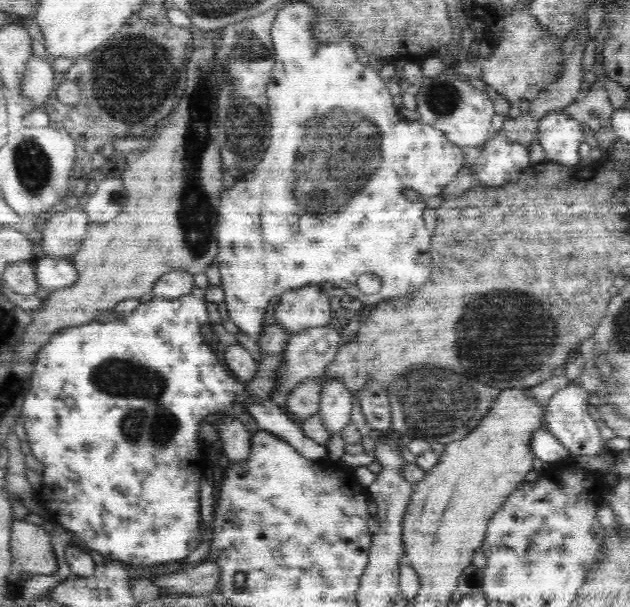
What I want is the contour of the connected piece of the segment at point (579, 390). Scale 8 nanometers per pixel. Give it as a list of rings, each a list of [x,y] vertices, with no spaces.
[[[575,351],[578,356],[568,360],[566,364],[566,376],[573,380],[572,384],[566,385],[564,388],[558,389],[556,394],[550,398],[546,404],[546,413],[544,418],[548,422],[548,431],[560,440],[560,443],[568,450],[570,456],[576,454],[587,454],[588,456],[598,456],[601,452],[601,435],[599,428],[596,427],[596,421],[588,414],[588,398],[590,394],[584,390],[582,385],[577,384],[578,376],[580,376],[580,368],[582,368],[582,355]]]

